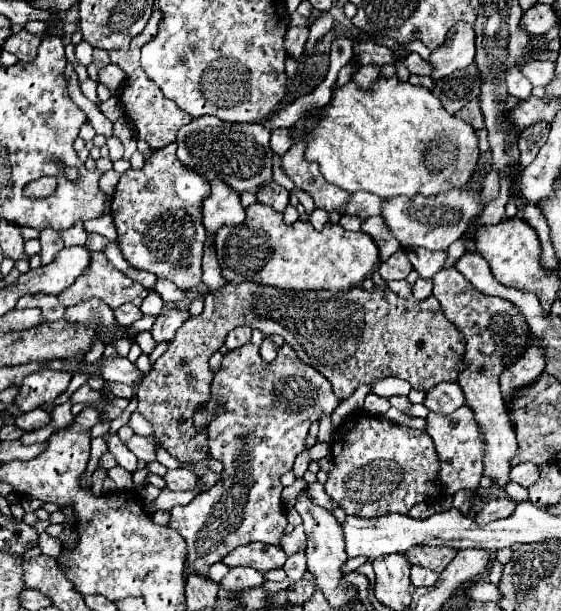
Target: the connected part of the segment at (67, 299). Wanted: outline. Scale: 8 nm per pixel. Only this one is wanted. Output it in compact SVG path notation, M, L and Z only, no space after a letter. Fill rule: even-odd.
M94 253L94 261L90 261L90 269L70 285L70 289L62 291L58 295L58 301L62 301L64 307L78 305L88 299L102 299L110 309L118 309L124 303L140 305L148 291L126 277L122 271L118 271L106 255Z

